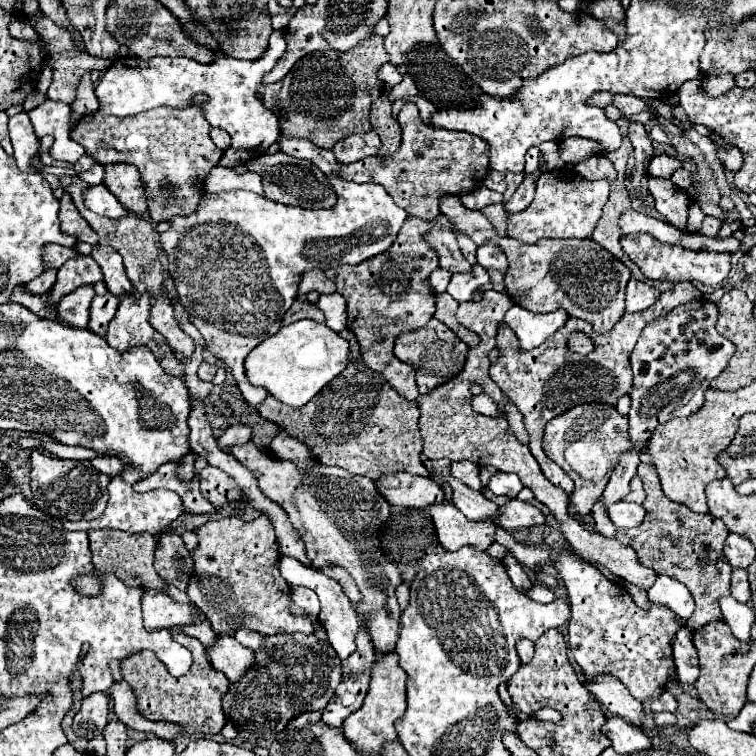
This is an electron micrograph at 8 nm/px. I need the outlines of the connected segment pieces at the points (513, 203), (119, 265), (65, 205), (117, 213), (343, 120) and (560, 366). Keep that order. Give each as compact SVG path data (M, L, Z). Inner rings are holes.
M540 153L540 165L534 173L526 175L524 181L520 183L520 187L516 189L516 193L504 203L504 209L508 213L518 213L518 211L524 211L530 203L532 203L532 197L534 197L534 189L536 189L536 179L540 177L542 173L542 165L544 165L544 155Z
M96 245L90 255L100 265L102 273L104 273L104 283L110 293L114 293L114 295L132 293L132 283L128 281L128 277L124 273L124 263L122 263L120 253L116 253L112 247Z
M68 193L62 195L60 199L60 227L64 233L70 233L70 235L76 235L80 241L86 241L90 245L96 245L98 243L98 237L96 237L96 231L84 221L84 217L80 217L72 197Z
M94 185L84 193L84 201L86 207L98 215L104 217L112 217L112 219L120 219L130 215L128 209L124 205L120 205L118 197L114 193L110 193L104 185Z
M372 35L344 53L342 51L314 51L314 53L304 55L300 61L296 61L296 65L288 71L284 79L264 85L262 103L264 107L278 111L278 125L280 125L282 137L304 137L312 141L314 145L332 149L340 137L346 137L350 133L370 131L370 121L368 121L370 105L384 89L384 83L376 77L376 69L382 63L388 63L388 53L384 49L384 39L380 35Z
M680 281L674 285L674 289L664 291L660 295L660 299L654 305L650 305L648 309L638 311L638 313L624 313L622 319L608 333L592 331L592 325L588 321L570 317L560 331L556 331L548 341L544 341L544 345L540 345L528 353L520 353L516 349L514 333L504 323L500 323L498 337L496 337L496 341L498 341L496 347L500 349L500 359L490 367L490 377L502 389L502 393L518 407L518 411L524 415L524 425L530 435L530 443L528 443L530 451L536 457L546 479L550 479L550 483L562 487L566 493L570 493L574 489L572 479L542 451L544 425L552 417L556 417L576 405L582 405L582 403L602 401L608 405L616 405L622 395L628 395L632 391L630 353L632 353L642 329L648 323L662 317L664 313L670 313L678 305L684 305L688 301L698 301L702 297L704 297L704 293L692 281ZM570 331L586 331L592 337L592 341L596 343L596 351L590 353L588 357L578 357L578 355L570 353L566 349L566 335Z

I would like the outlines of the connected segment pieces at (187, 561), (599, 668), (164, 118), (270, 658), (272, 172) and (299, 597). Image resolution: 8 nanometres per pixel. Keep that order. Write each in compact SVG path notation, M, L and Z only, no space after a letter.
M162 533L158 537L154 561L156 561L156 571L160 573L160 577L176 585L180 591L186 591L194 571L194 559L190 551L186 549L180 535Z
M564 551L558 561L554 561L554 567L568 587L572 607L568 643L584 675L588 679L612 675L638 701L650 699L676 671L672 645L676 633L684 627L684 621L660 603L650 603L648 609L638 607L622 585L610 581L594 565L588 565L574 553Z
M198 93L190 105L182 109L160 105L130 117L112 117L96 111L94 115L84 115L72 129L70 137L80 143L88 155L94 155L100 165L134 165L140 171L146 189L148 215L156 223L168 221L176 215L190 215L198 209L206 193L206 177L222 161L224 151L210 139L212 125L204 117L204 103L206 95Z
M314 633L272 635L266 637L264 651L256 653L256 667L244 675L244 681L230 685L230 691L224 695L224 713L226 719L238 729L240 737L244 737L246 741L274 739L276 733L280 733L286 723L296 717L296 713L304 713L304 709L324 709L334 697L338 683L342 683L342 663L328 641L318 641Z
M278 151L274 155L260 155L256 159L250 159L246 163L248 171L254 171L258 175L262 175L262 183L264 183L264 197L284 203L284 205L298 205L298 207L306 207L306 209L330 209L336 205L338 197L330 185L330 181L326 179L326 175L310 161L304 159L292 159L290 155Z
M294 587L292 589L292 601L304 609L306 613L312 613L312 615L318 615L320 611L320 603L318 603L318 595L308 589L308 587Z

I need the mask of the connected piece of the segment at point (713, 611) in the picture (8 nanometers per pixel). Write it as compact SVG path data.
M640 463L636 475L642 479L646 491L646 519L636 529L616 529L616 539L622 545L630 545L646 567L652 567L658 575L668 575L690 589L696 601L696 609L692 617L686 621L690 629L700 629L710 621L720 621L722 611L718 599L730 595L732 575L732 567L728 565L722 551L724 541L728 537L724 521L710 513L694 513L688 507L670 501L660 489L660 479L654 465Z

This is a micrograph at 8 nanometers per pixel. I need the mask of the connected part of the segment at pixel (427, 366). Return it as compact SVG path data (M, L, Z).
M432 319L432 321L428 321L428 325L424 329L416 329L412 333L402 333L396 339L394 355L400 361L410 363L416 369L418 389L420 389L422 395L428 395L430 391L444 385L448 379L456 377L462 371L466 355L468 355L468 345L464 341L460 341L450 327Z

